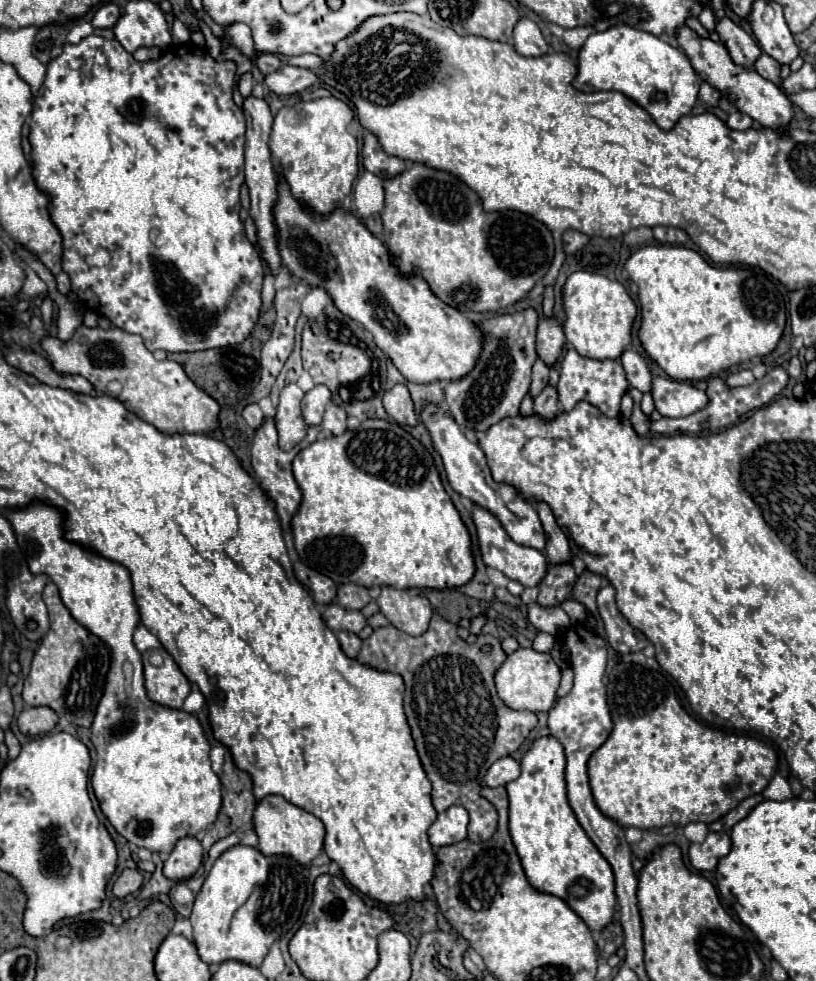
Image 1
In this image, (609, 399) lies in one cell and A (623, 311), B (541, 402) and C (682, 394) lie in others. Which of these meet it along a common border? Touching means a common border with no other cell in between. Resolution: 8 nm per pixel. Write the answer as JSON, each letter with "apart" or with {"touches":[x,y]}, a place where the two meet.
{"A":{"touches":[591,357]},"B":{"touches":[557,399]},"C":"apart"}

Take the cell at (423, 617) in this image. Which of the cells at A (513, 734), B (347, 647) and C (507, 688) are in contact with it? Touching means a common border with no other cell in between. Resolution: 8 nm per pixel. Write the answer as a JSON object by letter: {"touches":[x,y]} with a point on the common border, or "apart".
{"A":{"touches":[408,633]},"B":"apart","C":"apart"}

